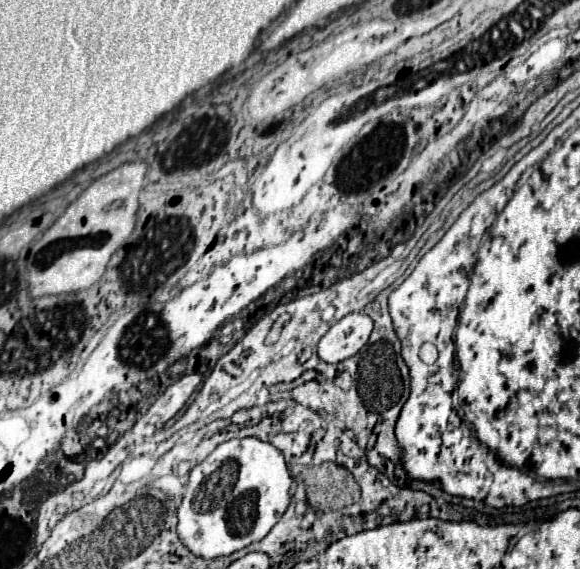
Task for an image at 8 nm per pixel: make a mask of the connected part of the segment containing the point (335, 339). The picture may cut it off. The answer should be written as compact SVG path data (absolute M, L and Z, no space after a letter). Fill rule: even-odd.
M349 313L337 321L317 345L317 355L325 363L339 363L353 357L369 341L373 321L367 313Z

